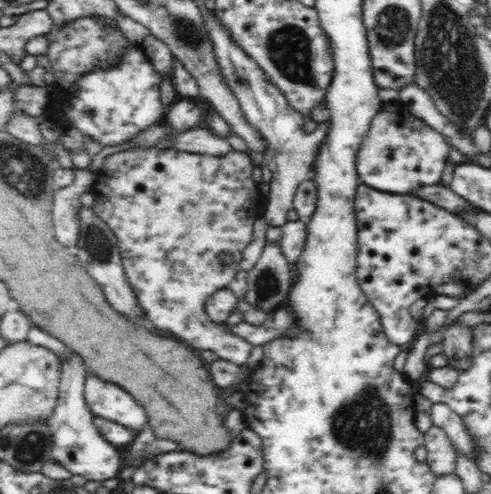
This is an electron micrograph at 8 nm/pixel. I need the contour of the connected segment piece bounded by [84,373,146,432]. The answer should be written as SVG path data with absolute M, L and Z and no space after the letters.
M88 373L85 380L85 401L95 416L121 424L140 432L146 424L146 412L127 390L116 384L104 382Z

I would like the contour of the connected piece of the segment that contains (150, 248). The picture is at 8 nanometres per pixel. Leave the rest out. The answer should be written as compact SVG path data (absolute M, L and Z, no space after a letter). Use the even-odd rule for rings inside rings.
M134 147L121 153L115 153L107 156L103 160L101 169L96 173L97 183L91 188L90 193L94 196L95 207L93 211L98 218L102 219L116 235L116 243L120 249L120 257L122 257L122 265L124 265L124 275L130 283L130 287L136 293L138 304L144 309L144 314L152 321L154 326L158 326L160 330L166 330L182 340L186 340L188 344L200 348L200 350L211 350L216 352L222 360L228 360L237 365L243 365L248 362L250 352L253 345L247 340L230 333L228 325L222 322L212 322L205 311L205 303L207 298L222 288L229 288L230 283L236 278L236 272L240 270L239 263L242 260L242 252L250 242L252 242L252 225L257 219L258 208L254 207L252 200L252 192L256 190L256 183L253 181L252 170L255 164L252 163L252 157L248 153L240 153L238 151L230 152L226 156L208 156L207 154L196 154L194 152L178 151L176 148L156 148L156 147ZM225 252L228 256L232 256L231 262L222 264L220 262L220 254Z

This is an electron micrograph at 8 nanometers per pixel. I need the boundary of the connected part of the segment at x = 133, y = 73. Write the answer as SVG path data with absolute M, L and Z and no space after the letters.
M137 44L124 49L120 64L112 67L98 67L70 88L53 85L50 91L68 94L66 117L70 127L76 127L84 140L94 140L104 146L118 146L126 140L132 140L136 134L146 130L152 124L160 124L160 119L167 113L167 107L160 101L160 85L163 78L154 71L149 58Z

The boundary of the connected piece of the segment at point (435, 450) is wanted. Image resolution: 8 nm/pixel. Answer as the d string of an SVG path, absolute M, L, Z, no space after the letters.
M432 425L424 433L424 448L427 450L425 463L435 476L452 474L456 468L456 450L442 428Z

